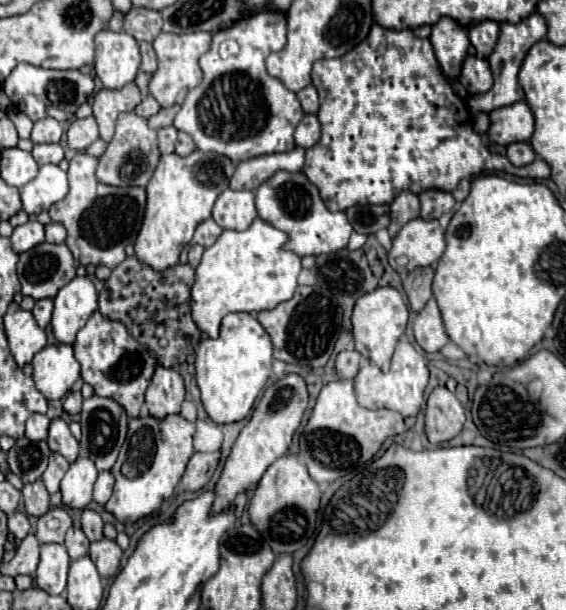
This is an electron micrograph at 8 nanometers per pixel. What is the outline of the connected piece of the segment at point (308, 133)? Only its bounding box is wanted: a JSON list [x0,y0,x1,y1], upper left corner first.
[295,114,321,148]

